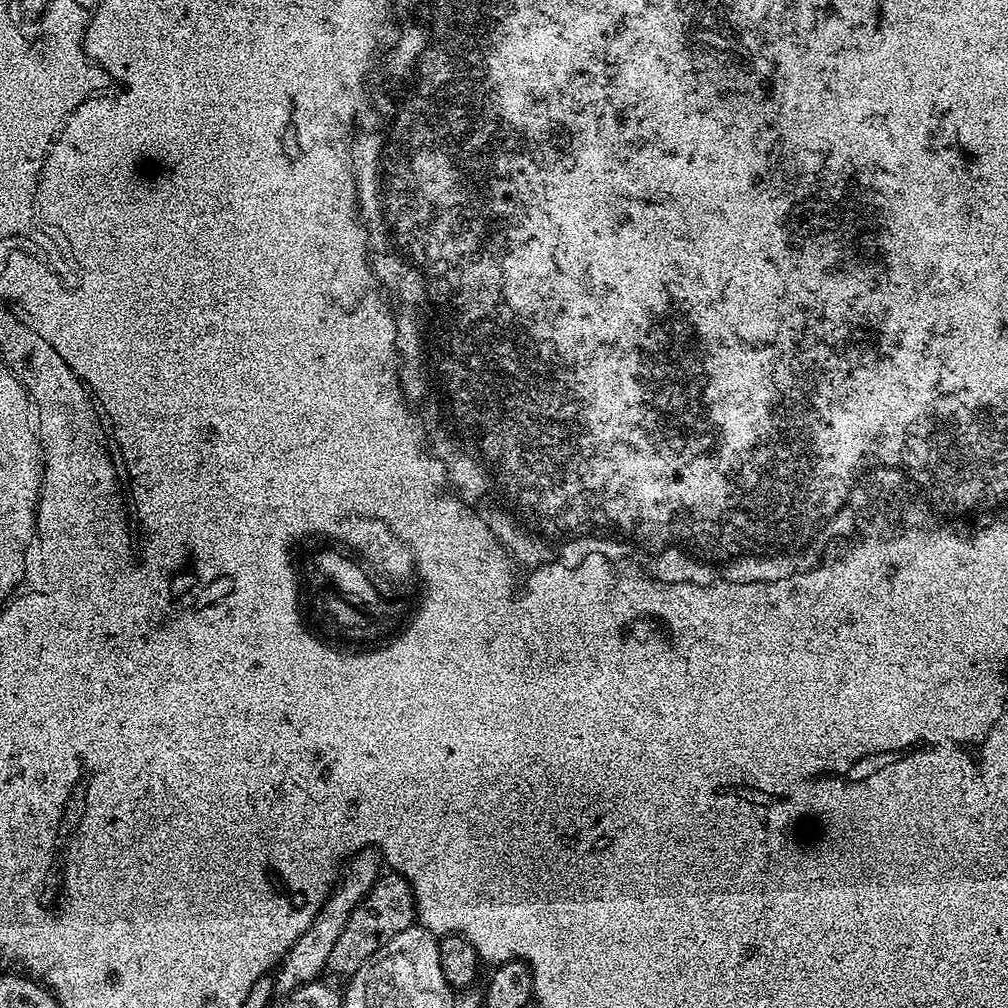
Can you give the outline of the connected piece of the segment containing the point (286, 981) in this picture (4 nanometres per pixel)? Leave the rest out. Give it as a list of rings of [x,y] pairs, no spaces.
[[[363,848],[351,857],[343,865],[342,875],[328,896],[328,901],[320,907],[319,914],[314,918],[314,922],[290,946],[290,950],[284,955],[274,972],[274,993],[277,997],[288,996],[294,990],[298,990],[304,984],[310,984],[321,979],[320,971],[323,973],[328,964],[330,950],[334,950],[334,942],[338,942],[338,934],[342,934],[342,926],[350,918],[350,914],[366,898],[366,894],[374,886],[374,882],[382,874],[382,857],[375,848]]]

